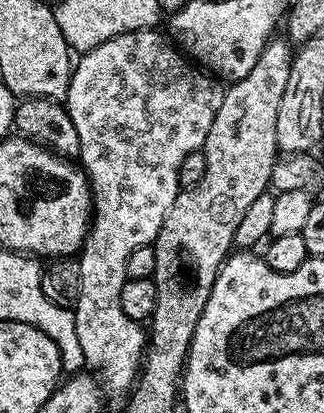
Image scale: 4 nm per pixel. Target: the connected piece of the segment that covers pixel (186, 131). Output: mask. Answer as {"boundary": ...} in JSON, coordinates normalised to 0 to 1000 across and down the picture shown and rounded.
{"boundary":[[[432,70],[330,94],[275,126],[247,131],[225,160],[213,228],[198,252],[244,327],[244,390],[287,467],[275,564],[244,615],[250,702],[231,765],[265,886],[296,906],[333,949],[340,942],[349,952],[395,954],[432,906],[454,843],[451,799],[426,780],[392,772],[392,763],[380,763],[380,743],[367,743],[367,705],[380,705],[380,685],[392,676],[392,617],[417,608],[423,593],[481,584],[503,550],[509,508],[540,492],[562,460],[552,414],[565,404],[565,385],[630,354],[691,228],[679,194],[590,153],[586,140],[485,70]]]}

